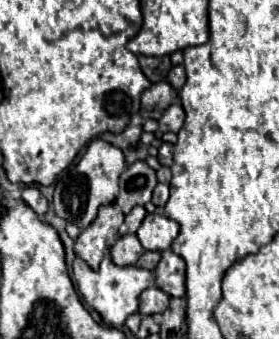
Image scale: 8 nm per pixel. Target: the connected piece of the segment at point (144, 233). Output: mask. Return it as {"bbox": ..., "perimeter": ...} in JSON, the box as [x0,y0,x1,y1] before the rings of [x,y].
{"bbox":[137,214,179,252],"perimeter":[[[147,214],[141,228],[137,230],[143,248],[155,252],[171,248],[171,242],[177,238],[177,234],[179,234],[179,224],[161,214]]]}

